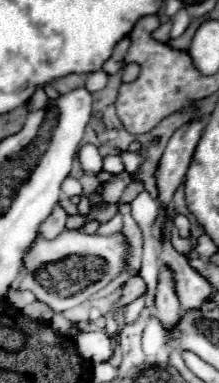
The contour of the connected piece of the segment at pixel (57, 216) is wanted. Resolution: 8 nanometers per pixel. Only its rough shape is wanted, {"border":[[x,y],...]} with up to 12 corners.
{"border":[[61,206],[41,224],[45,238],[55,238],[65,230],[67,212]]}

